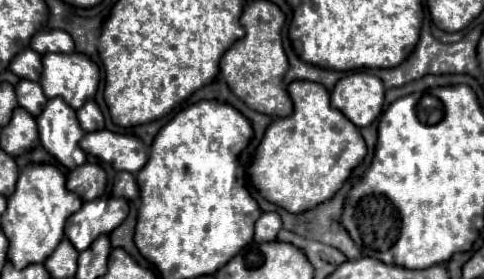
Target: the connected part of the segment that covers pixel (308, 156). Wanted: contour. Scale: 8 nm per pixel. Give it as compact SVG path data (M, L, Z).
M296 81L288 85L288 93L294 103L294 113L284 119L274 119L266 129L262 143L256 149L254 163L248 167L250 181L258 187L258 191L272 203L288 209L290 213L302 213L306 209L316 207L322 201L328 201L348 179L350 171L366 157L366 143L352 121L344 117L338 109L332 107L328 91L310 81Z

